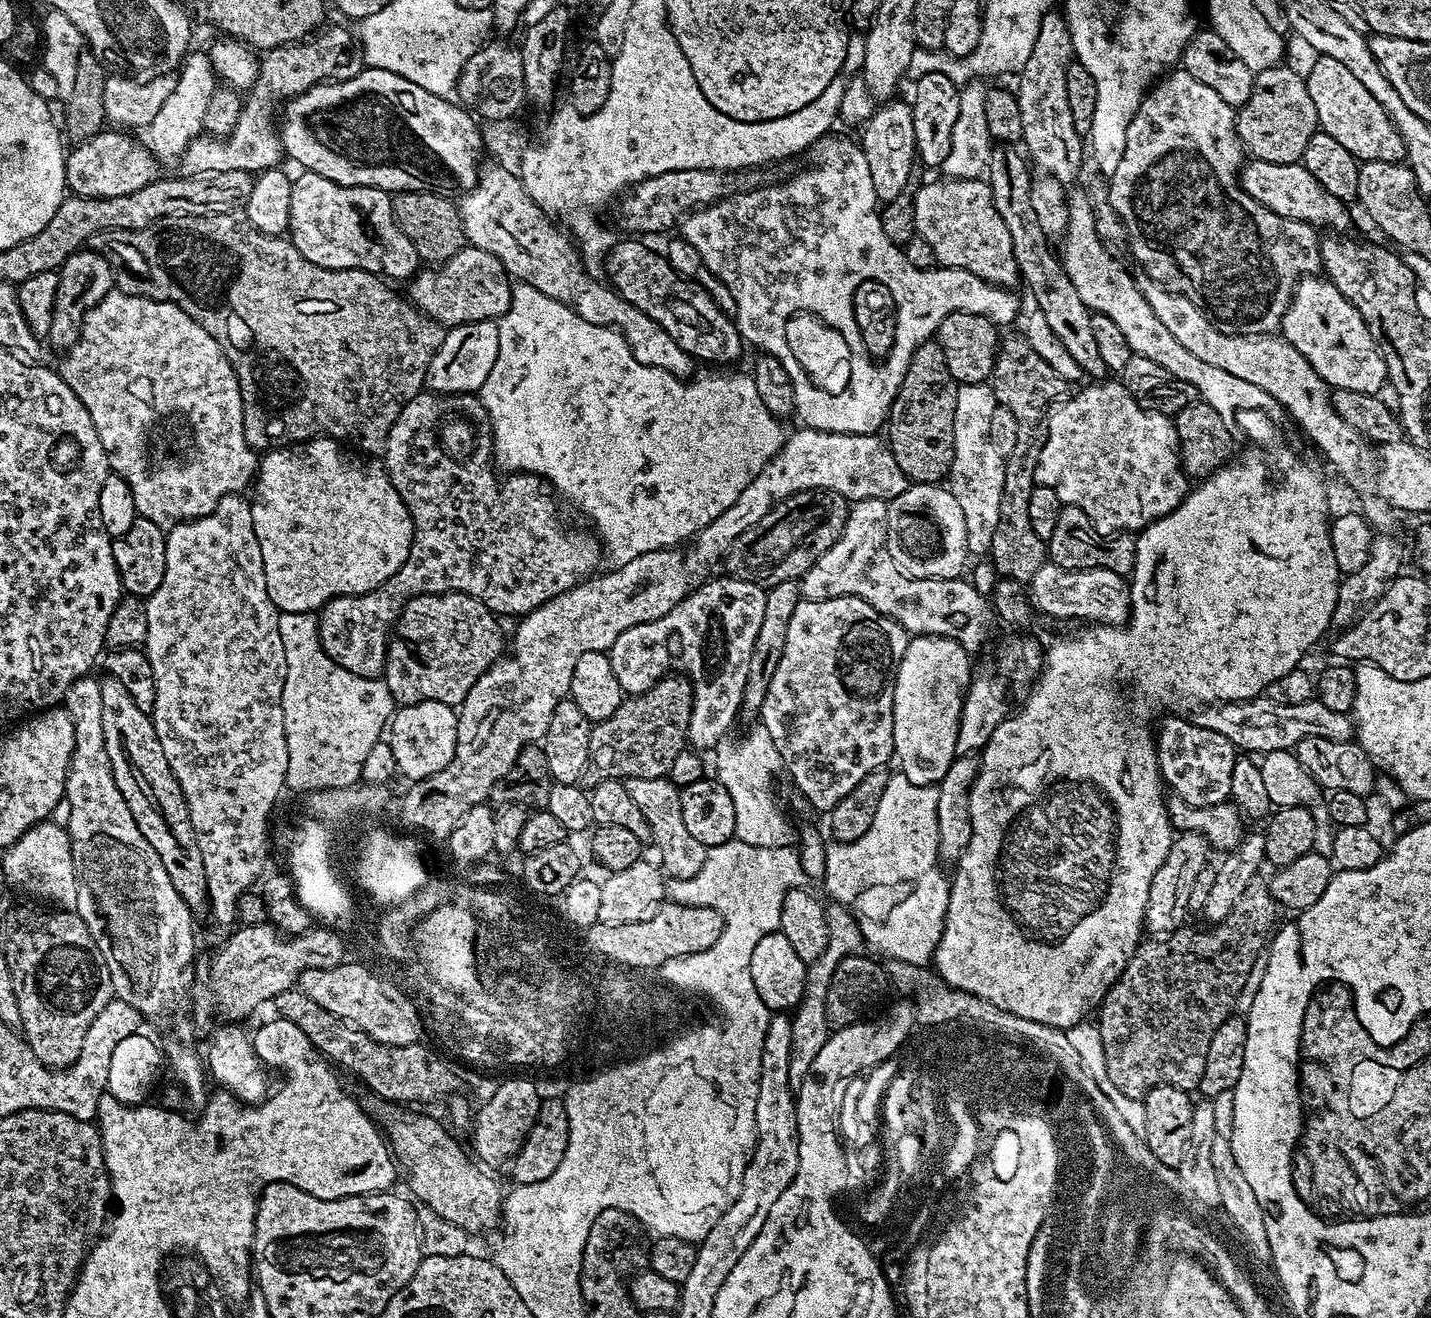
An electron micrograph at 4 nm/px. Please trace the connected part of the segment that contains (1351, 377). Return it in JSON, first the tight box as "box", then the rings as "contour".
{"box":[1311,287,1390,394],"contour":[[[1333,287],[1328,289],[1328,323],[1326,330],[1320,333],[1320,351],[1311,361],[1316,373],[1332,390],[1340,388],[1376,394],[1390,376],[1390,365],[1377,337],[1370,334],[1356,307]]]}

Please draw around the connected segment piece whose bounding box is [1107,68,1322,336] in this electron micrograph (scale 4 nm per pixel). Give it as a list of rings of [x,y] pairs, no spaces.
[[[1176,68],[1170,75],[1163,77],[1146,93],[1144,100],[1136,105],[1140,117],[1134,121],[1134,142],[1128,143],[1122,152],[1122,158],[1115,161],[1111,169],[1111,178],[1108,178],[1108,201],[1110,204],[1130,204],[1132,210],[1132,224],[1134,224],[1134,246],[1129,250],[1132,258],[1140,264],[1146,272],[1147,279],[1155,281],[1167,293],[1178,294],[1180,297],[1190,299],[1194,306],[1198,306],[1207,320],[1215,326],[1220,333],[1231,336],[1257,336],[1266,333],[1277,333],[1282,317],[1292,303],[1293,291],[1297,282],[1306,276],[1315,276],[1321,271],[1320,241],[1316,236],[1316,228],[1298,219],[1282,218],[1273,211],[1266,209],[1261,203],[1246,194],[1239,186],[1239,172],[1244,164],[1242,158],[1242,138],[1237,134],[1235,109],[1228,105],[1223,93],[1202,84],[1192,74],[1183,68]]]

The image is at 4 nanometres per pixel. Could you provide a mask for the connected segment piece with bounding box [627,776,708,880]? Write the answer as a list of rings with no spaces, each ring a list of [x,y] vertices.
[[[667,776],[634,778],[627,781],[627,786],[630,790],[630,798],[634,798],[638,810],[642,810],[642,818],[646,818],[646,822],[650,826],[651,841],[660,851],[661,861],[659,860],[659,863],[662,865],[663,871],[674,880],[694,878],[706,862],[708,849],[702,842],[698,842],[698,838],[690,835],[690,830],[686,830],[686,821],[682,818],[680,789]]]

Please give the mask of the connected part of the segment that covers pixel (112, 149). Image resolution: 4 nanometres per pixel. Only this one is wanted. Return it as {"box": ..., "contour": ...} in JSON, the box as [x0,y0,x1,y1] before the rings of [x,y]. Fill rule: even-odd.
{"box":[65,130,149,198],"contour":[[[120,130],[99,132],[94,138],[83,140],[81,144],[75,145],[67,153],[65,182],[69,193],[94,198],[118,198],[134,194],[134,190],[142,190],[142,186],[148,184],[149,145],[144,142],[135,144],[130,137],[123,136],[118,131]]]}

